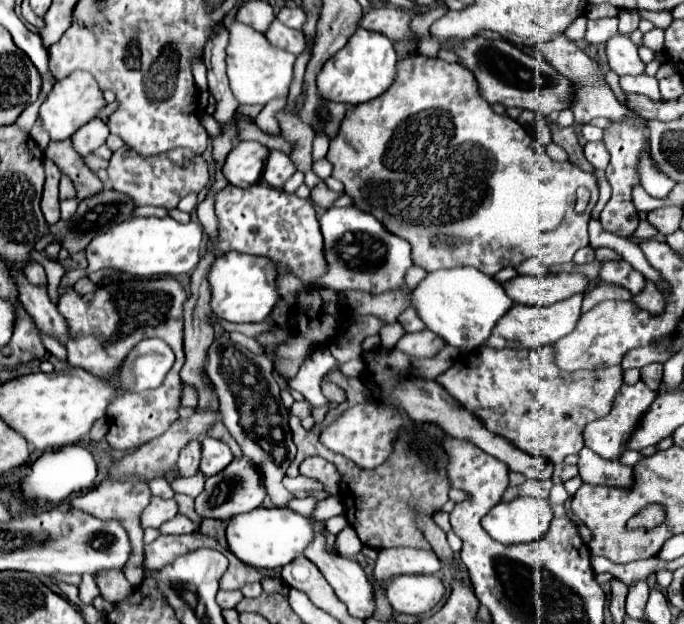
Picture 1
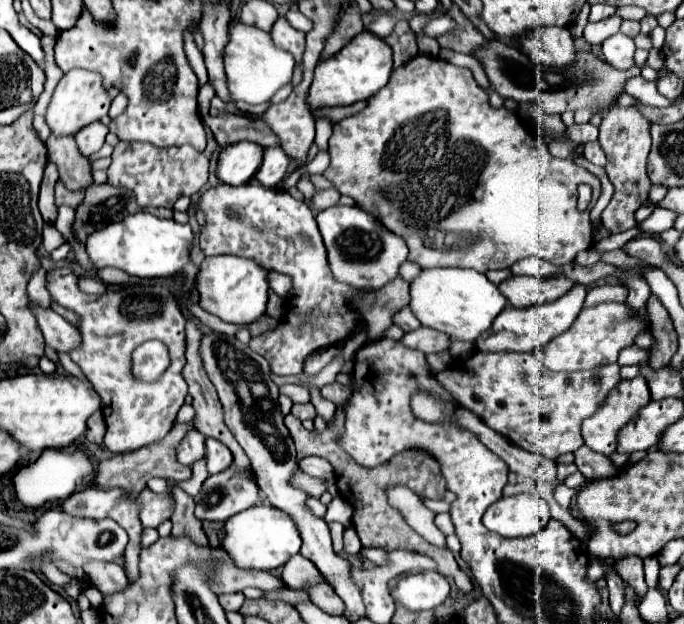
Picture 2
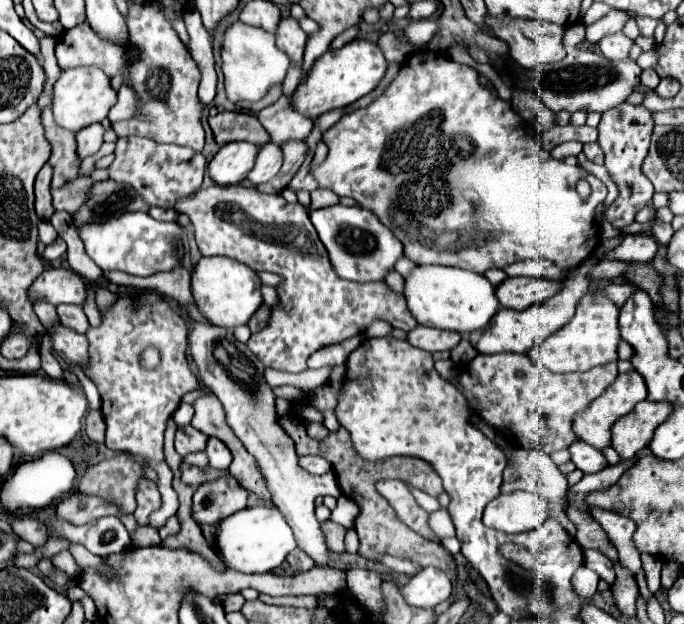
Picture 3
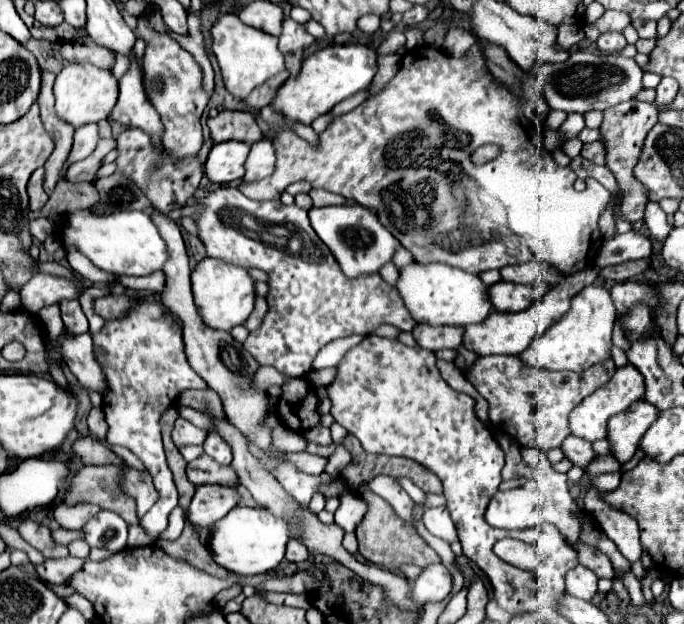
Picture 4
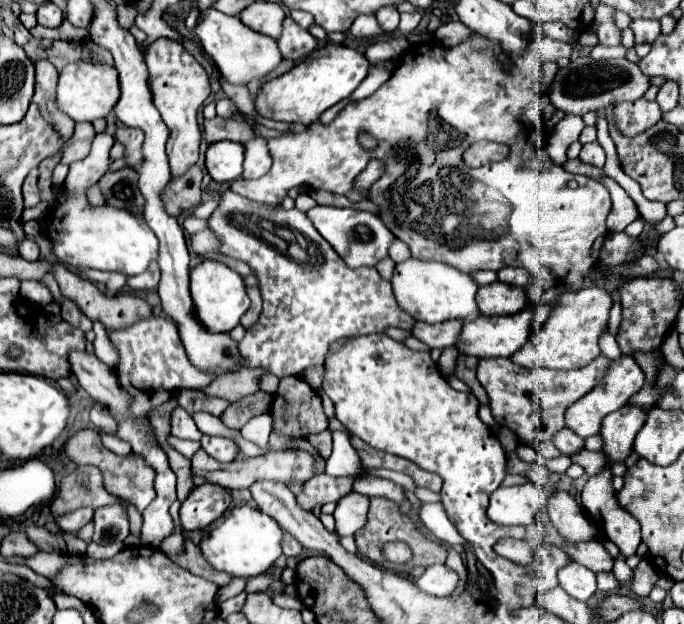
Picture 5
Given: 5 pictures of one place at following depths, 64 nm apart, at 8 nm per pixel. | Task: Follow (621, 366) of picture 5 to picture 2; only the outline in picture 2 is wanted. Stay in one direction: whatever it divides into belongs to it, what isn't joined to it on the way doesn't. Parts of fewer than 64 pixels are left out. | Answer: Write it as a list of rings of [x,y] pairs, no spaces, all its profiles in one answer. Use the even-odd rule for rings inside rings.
[[[638,376],[634,380],[622,380],[608,394],[604,406],[592,418],[586,418],[582,422],[582,438],[584,438],[584,444],[588,448],[592,448],[594,452],[600,452],[604,456],[612,456],[616,452],[616,440],[618,440],[620,428],[624,428],[624,424],[628,424],[640,412],[640,408],[644,408],[650,400],[652,400],[650,398],[650,388],[648,388],[648,382],[644,380],[644,376]]]

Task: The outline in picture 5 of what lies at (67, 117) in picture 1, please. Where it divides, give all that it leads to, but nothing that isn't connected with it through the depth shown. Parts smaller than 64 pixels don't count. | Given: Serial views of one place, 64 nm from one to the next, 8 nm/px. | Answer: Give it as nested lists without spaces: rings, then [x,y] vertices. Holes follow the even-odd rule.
[[[74,62],[66,64],[58,78],[58,108],[70,116],[74,122],[94,122],[96,118],[106,118],[120,98],[118,72],[114,66],[98,64],[98,62]]]

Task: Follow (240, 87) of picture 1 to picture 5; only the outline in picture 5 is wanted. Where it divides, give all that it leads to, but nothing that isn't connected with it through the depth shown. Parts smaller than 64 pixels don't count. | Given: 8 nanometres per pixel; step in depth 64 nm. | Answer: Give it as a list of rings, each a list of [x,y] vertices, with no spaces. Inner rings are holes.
[[[208,10],[200,20],[196,34],[202,40],[204,50],[214,58],[222,76],[236,86],[248,86],[252,78],[264,78],[282,62],[276,40],[250,30],[240,22],[238,16],[228,16],[218,10]]]

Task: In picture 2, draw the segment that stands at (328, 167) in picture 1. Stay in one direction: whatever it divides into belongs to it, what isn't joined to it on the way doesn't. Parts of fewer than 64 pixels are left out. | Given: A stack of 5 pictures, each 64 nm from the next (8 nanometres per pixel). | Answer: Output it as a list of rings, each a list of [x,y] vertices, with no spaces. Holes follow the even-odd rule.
[[[318,152],[316,158],[306,166],[308,174],[322,174],[328,168],[330,160],[328,160],[328,152]]]

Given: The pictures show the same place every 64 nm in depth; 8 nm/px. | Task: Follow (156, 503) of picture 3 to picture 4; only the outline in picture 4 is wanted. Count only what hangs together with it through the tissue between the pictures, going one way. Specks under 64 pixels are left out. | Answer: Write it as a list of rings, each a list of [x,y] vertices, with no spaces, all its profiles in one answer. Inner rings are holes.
[[[128,466],[122,482],[124,482],[122,484],[124,492],[128,492],[138,504],[138,518],[142,518],[148,512],[148,508],[152,508],[152,504],[158,500],[158,492],[152,484],[152,476],[148,472],[138,472]]]

